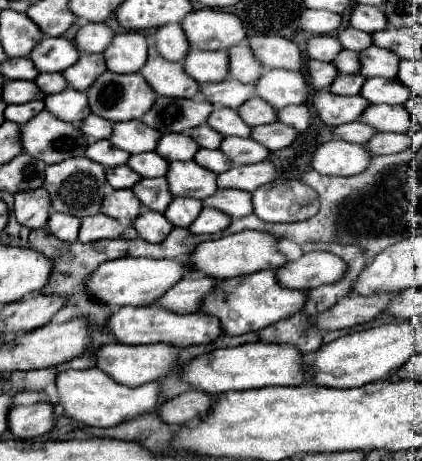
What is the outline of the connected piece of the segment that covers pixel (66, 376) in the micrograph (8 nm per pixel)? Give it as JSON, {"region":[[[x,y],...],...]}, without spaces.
{"region":[[[95,367],[79,369],[79,371],[77,369],[61,371],[55,377],[55,385],[57,385],[57,403],[63,407],[65,415],[85,425],[91,425],[91,427],[113,427],[137,415],[153,413],[159,405],[157,403],[157,397],[159,397],[157,383],[145,383],[141,387],[119,385]]]}

